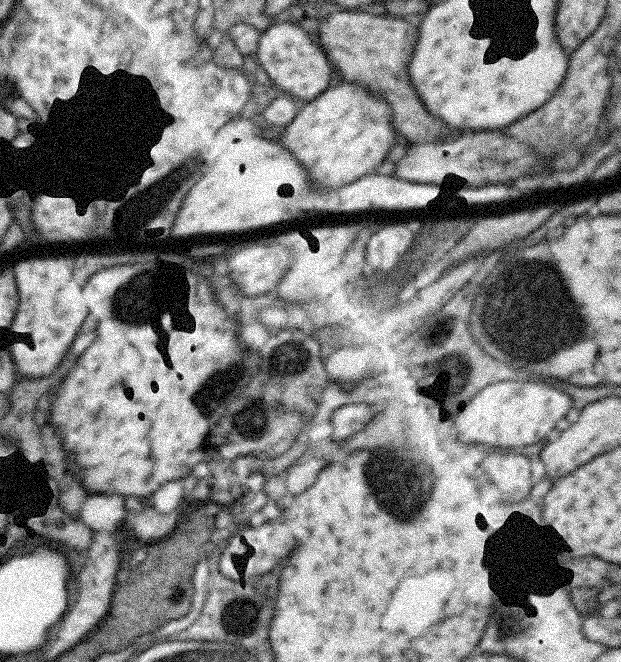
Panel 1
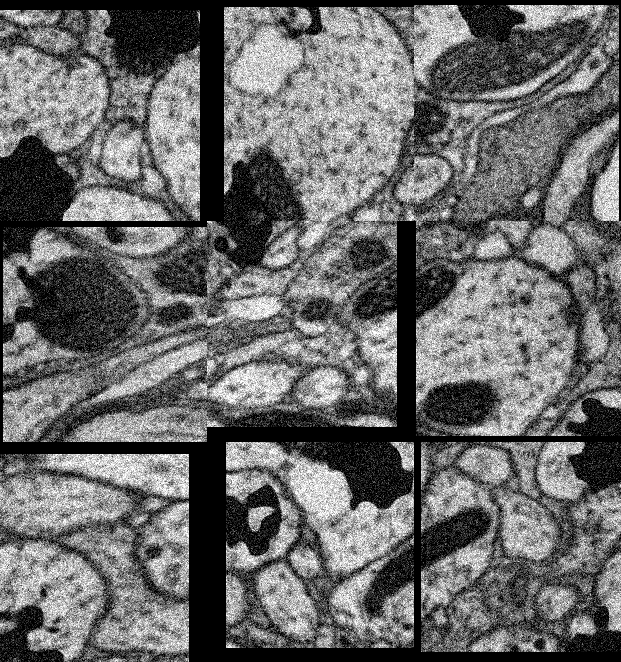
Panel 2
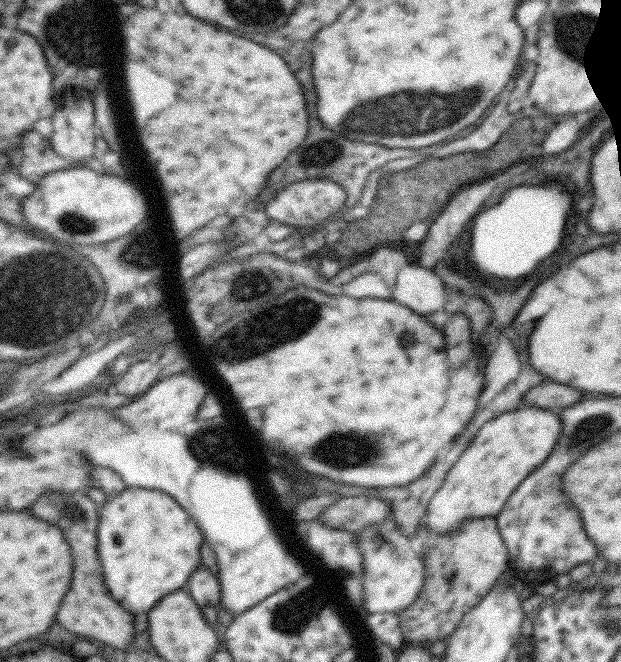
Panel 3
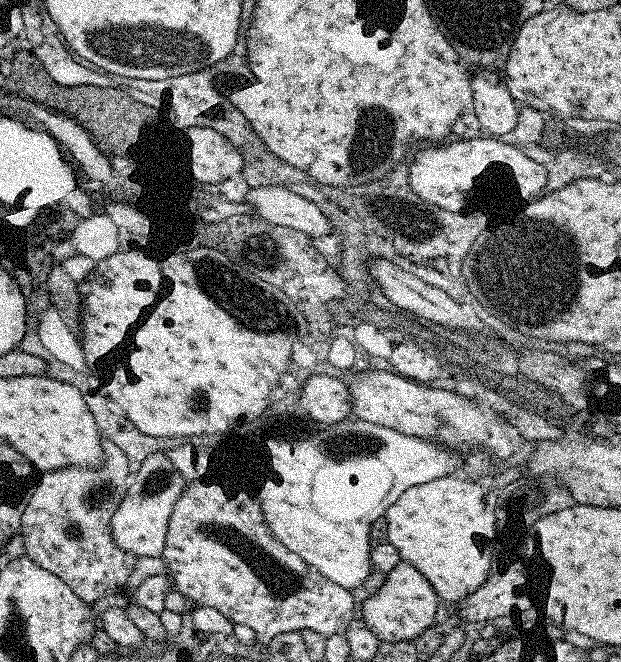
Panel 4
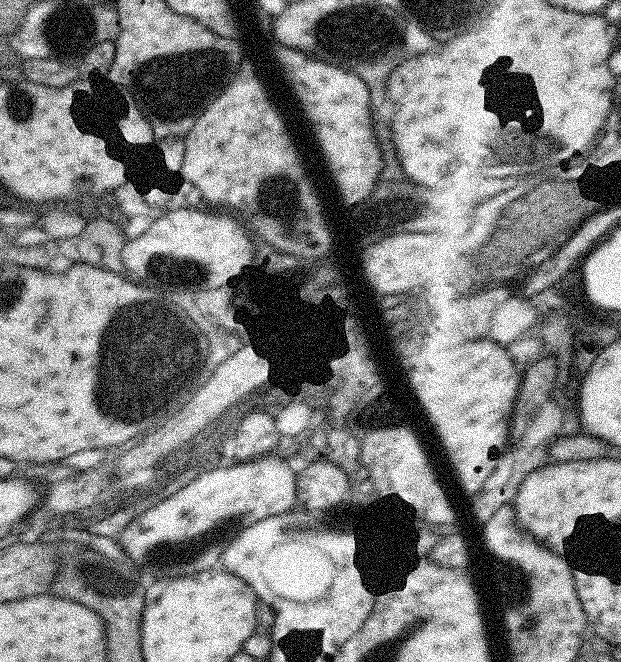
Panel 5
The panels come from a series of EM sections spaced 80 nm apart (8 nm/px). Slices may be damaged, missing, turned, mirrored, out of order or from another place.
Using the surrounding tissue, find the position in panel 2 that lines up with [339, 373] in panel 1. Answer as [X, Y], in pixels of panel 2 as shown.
[275, 298]

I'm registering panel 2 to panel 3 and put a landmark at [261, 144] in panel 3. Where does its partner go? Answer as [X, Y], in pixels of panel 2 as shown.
[376, 113]

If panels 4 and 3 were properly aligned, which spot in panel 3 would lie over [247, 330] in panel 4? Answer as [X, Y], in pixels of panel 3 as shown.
[242, 363]

